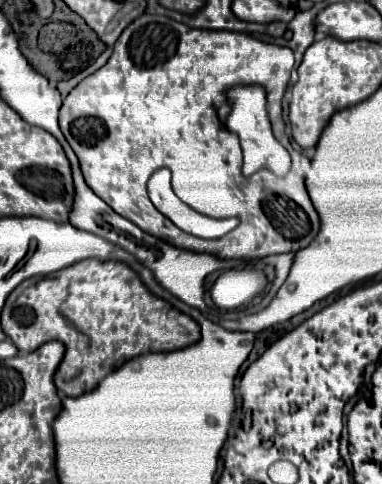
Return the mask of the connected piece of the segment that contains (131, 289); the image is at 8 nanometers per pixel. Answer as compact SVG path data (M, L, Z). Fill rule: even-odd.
M80 260L78 264L54 272L50 276L34 276L24 280L8 298L2 308L2 332L12 340L20 352L34 352L36 346L58 340L66 346L64 358L54 374L54 386L64 396L82 396L96 388L102 376L114 372L124 360L146 352L170 352L186 348L200 340L200 326L166 300L148 292L148 288L134 276L132 268L122 262Z

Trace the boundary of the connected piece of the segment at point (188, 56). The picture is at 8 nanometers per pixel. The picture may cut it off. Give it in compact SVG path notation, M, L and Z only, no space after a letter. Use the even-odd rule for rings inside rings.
M142 14L136 18L114 44L114 54L108 64L102 66L94 76L82 80L66 98L60 108L60 130L80 160L80 170L86 184L100 196L114 212L132 220L144 232L186 248L192 252L208 252L218 258L264 258L270 254L298 252L306 248L320 230L320 218L306 192L304 178L310 160L296 152L284 134L282 120L282 96L290 82L294 68L294 52L290 48L260 42L248 34L228 30L194 30L186 24L174 22L168 16ZM238 84L260 84L266 88L266 108L270 126L276 140L290 152L292 166L286 176L274 176L270 170L256 172L254 176L242 176L240 142L234 132L226 128L226 116L230 104L226 92ZM168 166L172 170L174 192L180 200L198 212L214 216L236 216L240 218L238 228L218 240L198 240L186 236L180 228L174 228L166 216L154 210L150 204L146 182L154 170Z

